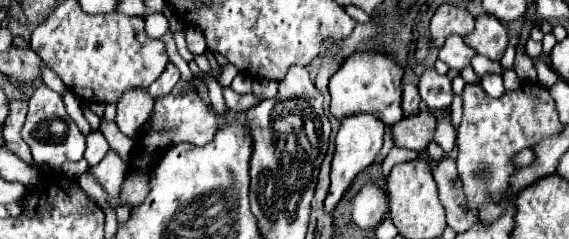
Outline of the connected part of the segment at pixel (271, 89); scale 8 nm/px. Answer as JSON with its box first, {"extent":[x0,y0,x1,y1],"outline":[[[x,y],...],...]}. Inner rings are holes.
{"extent":[253,79,278,100],"outline":[[[255,79],[253,82],[253,94],[265,100],[268,98],[274,98],[278,91],[278,82],[266,79]]]}

